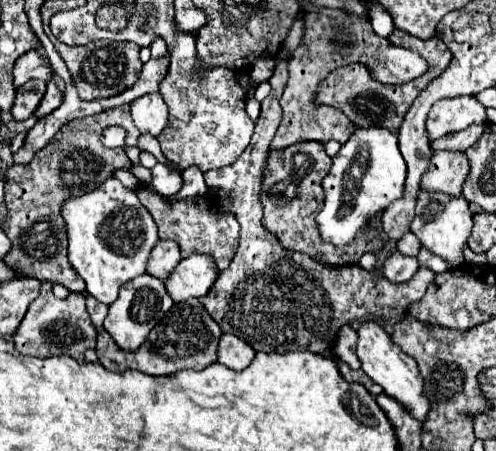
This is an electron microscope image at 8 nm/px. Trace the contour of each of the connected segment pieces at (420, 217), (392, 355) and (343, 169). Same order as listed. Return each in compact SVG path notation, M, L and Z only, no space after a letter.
M419 190L417 196L417 208L415 208L415 218L411 222L411 232L421 240L421 244L441 256L443 260L447 260L453 266L461 266L463 264L463 246L467 244L467 236L471 234L471 226L473 226L473 214L469 210L469 204L463 196L447 196L441 192L429 192L429 190Z
M365 322L359 330L359 344L357 344L357 356L361 360L361 370L383 388L383 392L393 398L395 402L399 402L415 420L425 422L429 410L431 410L431 402L425 396L423 390L423 378L417 370L417 364L411 356L403 354L403 350L399 350L399 346L395 346L391 342L391 336L377 324L377 322Z
M379 126L357 128L333 158L333 168L323 180L325 204L317 216L323 240L335 246L351 242L355 234L369 224L371 218L375 218L375 214L383 212L391 202L401 198L405 174L407 168L397 148L397 134Z

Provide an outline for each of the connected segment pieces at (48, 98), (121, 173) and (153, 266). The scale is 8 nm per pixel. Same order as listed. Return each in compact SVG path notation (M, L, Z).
M47 82L47 92L45 92L45 96L41 98L41 102L39 102L37 110L35 110L35 116L37 116L37 118L43 118L43 116L51 114L61 102L63 102L63 98L61 98L61 92L59 92L59 88L55 86L55 82Z
M116 170L114 172L114 177L119 179L122 184L129 189L134 189L140 184L139 180L137 180L137 178L135 178L135 176L133 176L128 170Z
M159 240L155 244L155 248L151 250L151 256L147 262L147 274L155 276L159 280L165 280L179 262L181 262L181 254L179 254L177 242Z

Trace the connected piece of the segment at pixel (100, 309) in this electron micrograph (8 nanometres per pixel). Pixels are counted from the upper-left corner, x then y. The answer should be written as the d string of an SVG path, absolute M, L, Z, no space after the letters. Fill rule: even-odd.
M87 296L87 310L89 310L89 316L91 316L91 322L95 328L101 328L103 326L103 320L107 316L107 310L109 306L107 304L101 304L101 302L95 302L95 298Z

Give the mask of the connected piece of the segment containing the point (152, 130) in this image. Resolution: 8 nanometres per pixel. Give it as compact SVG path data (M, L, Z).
M159 92L145 94L131 102L131 118L142 134L157 137L167 126L167 104Z

